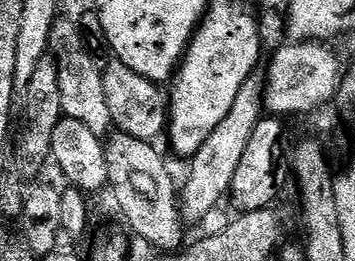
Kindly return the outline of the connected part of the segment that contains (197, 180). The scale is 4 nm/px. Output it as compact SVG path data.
M256 71L245 79L241 91L237 91L237 99L233 99L233 107L225 119L213 131L213 135L197 151L191 165L191 178L181 185L181 217L184 222L199 221L206 213L215 209L219 200L228 196L233 185L234 172L237 171L238 163L245 154L246 144L250 136L264 116L264 90L265 77L262 72Z

